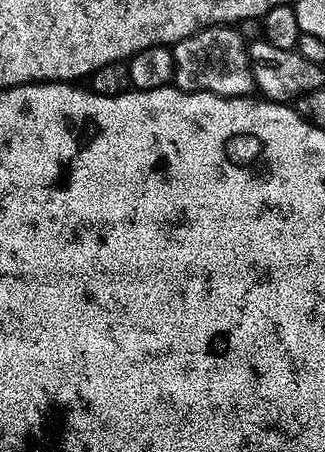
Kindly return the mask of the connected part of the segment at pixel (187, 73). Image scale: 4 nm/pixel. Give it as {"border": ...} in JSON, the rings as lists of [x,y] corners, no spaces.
{"border":[[[228,24],[207,26],[194,36],[183,38],[171,47],[176,65],[174,85],[177,90],[206,90],[210,94],[221,94],[223,98],[239,98],[253,93],[252,70],[248,57],[248,46],[239,34],[239,29]]]}

